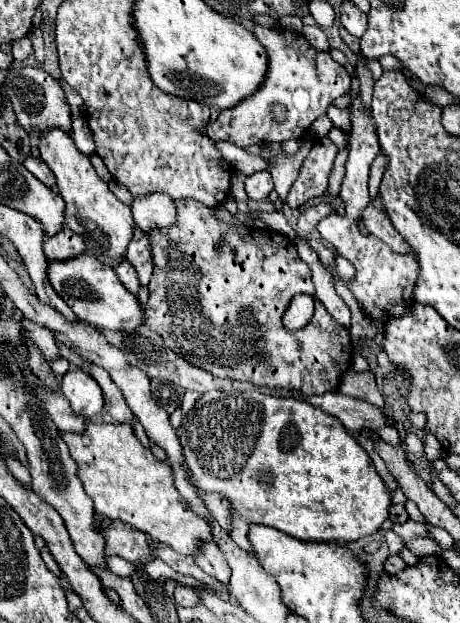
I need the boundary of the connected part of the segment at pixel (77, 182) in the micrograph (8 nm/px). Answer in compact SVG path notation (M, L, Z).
M60 129L46 133L40 139L40 157L56 175L56 187L66 203L64 223L76 235L80 235L92 255L98 259L126 259L126 249L134 237L134 219L128 205L120 203L108 185L96 175L90 159L80 153L72 141L72 137Z

